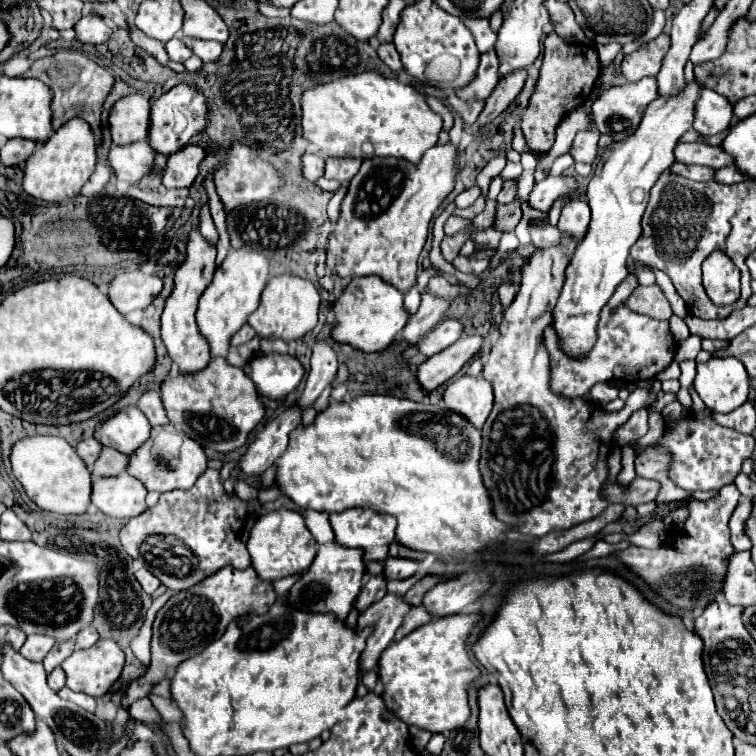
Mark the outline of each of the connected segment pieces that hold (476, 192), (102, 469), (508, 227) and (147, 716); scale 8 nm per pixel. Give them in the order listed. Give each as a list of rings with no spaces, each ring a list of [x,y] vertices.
[[[475,184],[475,186],[471,186],[471,188],[465,190],[465,192],[461,192],[461,194],[455,198],[455,206],[457,206],[457,208],[469,208],[479,196],[481,196],[481,188]]]
[[[103,448],[99,460],[93,466],[93,474],[101,476],[101,478],[103,476],[117,476],[117,474],[125,472],[127,462],[129,462],[129,458],[125,454],[121,454],[119,450],[115,450],[115,448]]]
[[[515,200],[513,204],[507,206],[497,206],[497,214],[495,214],[495,222],[493,222],[493,230],[505,234],[505,232],[513,232],[515,226],[521,220],[521,204],[519,200]]]
[[[147,696],[135,701],[130,706],[129,713],[135,720],[145,721],[151,724],[158,725],[162,720],[160,714]]]

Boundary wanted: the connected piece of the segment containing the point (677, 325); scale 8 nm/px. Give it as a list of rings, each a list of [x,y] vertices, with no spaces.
[[[675,314],[669,318],[669,324],[671,324],[671,332],[673,332],[673,336],[675,336],[677,342],[683,342],[691,334],[689,328],[687,328],[687,324],[685,324],[685,320],[679,318],[679,316],[675,316]]]

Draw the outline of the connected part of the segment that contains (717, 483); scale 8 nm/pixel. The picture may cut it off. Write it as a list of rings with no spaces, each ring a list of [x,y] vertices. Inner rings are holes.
[[[705,410],[703,418],[697,420],[693,414],[677,424],[669,424],[663,438],[657,442],[671,450],[673,464],[671,464],[671,478],[681,486],[695,490],[719,490],[723,484],[731,484],[741,470],[743,458],[749,458],[755,448],[753,436],[731,432],[731,428],[723,428],[711,420],[709,410]]]

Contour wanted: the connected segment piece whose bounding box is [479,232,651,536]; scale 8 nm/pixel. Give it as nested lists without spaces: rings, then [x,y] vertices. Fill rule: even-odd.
[[[559,232],[561,238],[555,246],[549,246],[545,250],[535,250],[521,266],[521,288],[515,296],[515,300],[507,306],[507,310],[503,312],[503,320],[497,324],[497,340],[491,344],[491,354],[489,354],[489,360],[483,368],[483,378],[487,378],[491,384],[493,384],[493,394],[495,394],[495,406],[487,418],[487,422],[483,424],[481,432],[483,432],[483,448],[481,448],[481,462],[479,462],[479,470],[481,470],[481,476],[483,476],[483,482],[487,484],[489,492],[491,492],[491,498],[493,498],[493,504],[495,504],[495,516],[499,516],[499,520],[503,520],[505,524],[511,524],[511,526],[517,526],[519,524],[519,532],[521,534],[531,534],[531,536],[545,536],[549,532],[557,532],[557,530],[569,530],[581,522],[587,522],[587,520],[593,520],[597,518],[607,506],[609,506],[609,500],[605,500],[601,496],[603,492],[603,486],[605,482],[609,480],[609,468],[607,468],[607,456],[609,456],[609,450],[611,450],[611,442],[613,442],[613,434],[617,428],[621,428],[627,418],[643,408],[643,406],[649,406],[651,400],[649,400],[649,388],[639,388],[639,392],[631,392],[631,396],[627,398],[627,404],[623,410],[619,412],[605,412],[601,406],[593,404],[593,402],[587,402],[585,398],[565,398],[565,396],[559,396],[555,392],[551,392],[551,366],[549,366],[549,352],[543,344],[543,330],[551,324],[553,320],[553,308],[557,304],[557,298],[559,298],[559,292],[563,288],[563,282],[565,282],[565,268],[577,248],[577,240],[569,234],[569,232]]]

